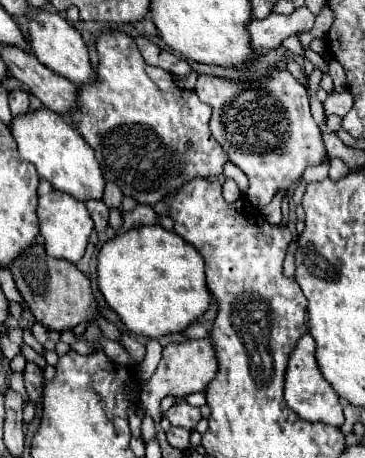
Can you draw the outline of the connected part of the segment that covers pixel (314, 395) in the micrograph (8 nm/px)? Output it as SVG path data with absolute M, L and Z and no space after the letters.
M302 335L296 349L292 351L292 357L288 361L286 369L286 387L284 387L284 399L290 409L298 413L300 419L310 423L324 423L342 427L344 425L344 413L342 405L338 403L338 393L332 389L332 385L322 377L322 371L316 361L316 343L312 335Z

